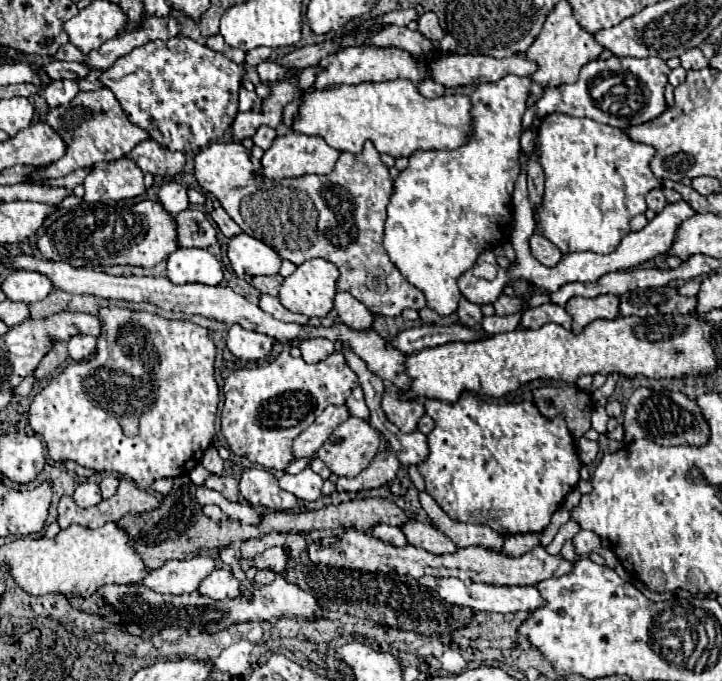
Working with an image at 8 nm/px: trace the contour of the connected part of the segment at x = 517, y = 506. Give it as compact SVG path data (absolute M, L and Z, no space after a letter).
M464 392L454 404L426 400L424 406L436 426L428 434L428 460L418 464L418 472L426 482L426 492L450 518L468 524L486 524L500 534L542 532L550 524L552 514L562 506L566 494L576 488L580 460L562 416L550 420L532 402L486 402L472 392Z

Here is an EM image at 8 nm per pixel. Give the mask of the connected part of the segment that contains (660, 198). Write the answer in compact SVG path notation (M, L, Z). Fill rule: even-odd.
M650 190L650 192L646 194L646 202L648 202L648 208L654 210L656 214L666 206L666 198L664 198L662 190Z

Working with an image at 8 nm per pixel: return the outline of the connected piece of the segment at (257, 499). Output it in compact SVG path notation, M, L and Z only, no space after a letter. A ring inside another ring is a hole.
M248 468L240 476L240 494L254 506L264 506L268 510L292 510L298 504L298 498L290 492L284 492L278 486L278 480L270 470Z

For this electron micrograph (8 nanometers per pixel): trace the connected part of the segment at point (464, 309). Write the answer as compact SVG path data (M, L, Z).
M462 298L462 300L460 300L456 314L458 314L458 318L460 318L460 324L462 324L462 326L478 326L478 324L482 322L480 306L478 306L478 304L468 302L466 298Z

